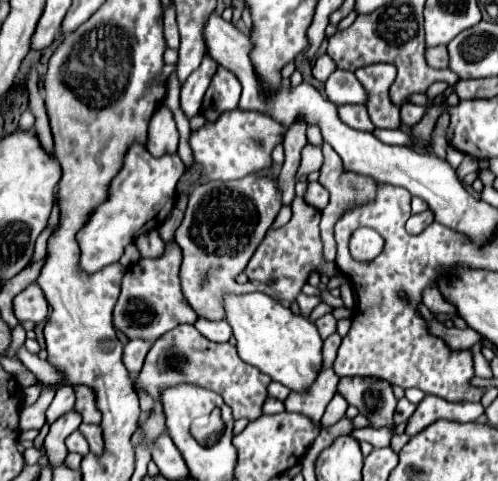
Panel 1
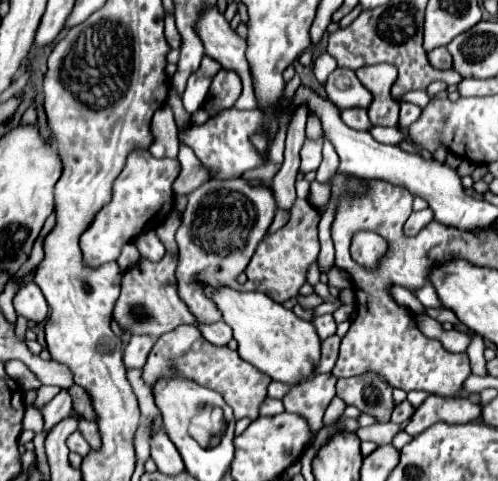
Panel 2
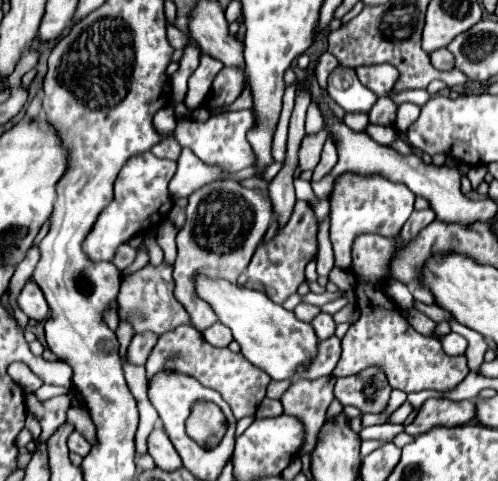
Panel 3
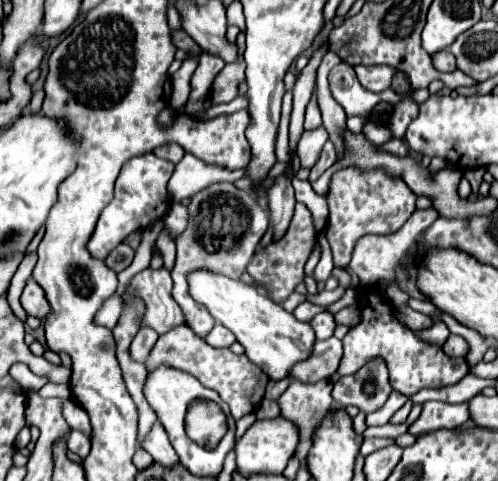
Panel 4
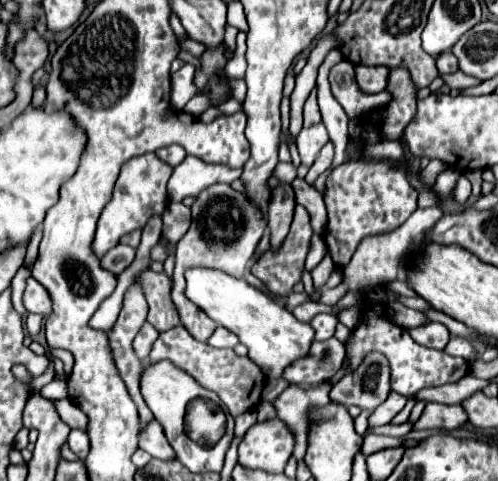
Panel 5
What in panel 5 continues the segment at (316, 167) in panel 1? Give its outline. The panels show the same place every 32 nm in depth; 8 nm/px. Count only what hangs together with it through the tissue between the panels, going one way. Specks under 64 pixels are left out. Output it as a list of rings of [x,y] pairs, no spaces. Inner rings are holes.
[[[322,122],[314,124],[310,128],[302,128],[298,138],[300,140],[296,140],[297,149],[304,166],[311,166],[312,162],[316,160],[316,156],[320,154],[320,148],[330,140],[326,126]]]

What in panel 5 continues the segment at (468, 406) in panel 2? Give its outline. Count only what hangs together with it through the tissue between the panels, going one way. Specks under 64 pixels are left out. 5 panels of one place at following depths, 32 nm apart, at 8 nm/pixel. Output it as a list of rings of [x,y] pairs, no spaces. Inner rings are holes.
[[[428,402],[420,420],[414,424],[416,430],[422,428],[446,428],[446,430],[454,430],[460,428],[468,422],[468,416],[464,412],[464,408],[460,408],[460,404],[456,406],[446,406],[446,404],[436,404],[436,402]]]

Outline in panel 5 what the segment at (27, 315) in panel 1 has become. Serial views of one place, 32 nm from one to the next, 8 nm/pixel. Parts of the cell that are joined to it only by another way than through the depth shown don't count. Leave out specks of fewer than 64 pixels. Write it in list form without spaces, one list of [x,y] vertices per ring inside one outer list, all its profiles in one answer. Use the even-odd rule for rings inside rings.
[[[32,276],[28,278],[28,284],[26,284],[26,292],[24,292],[24,306],[28,312],[32,314],[42,314],[42,316],[48,316],[52,312],[52,300],[48,296],[48,292],[44,290],[44,286],[34,280]]]

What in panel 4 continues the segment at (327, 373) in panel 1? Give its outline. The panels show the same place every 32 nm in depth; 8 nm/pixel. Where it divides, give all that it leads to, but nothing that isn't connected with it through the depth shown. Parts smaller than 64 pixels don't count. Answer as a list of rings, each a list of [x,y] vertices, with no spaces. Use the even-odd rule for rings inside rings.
[[[292,380],[288,390],[278,398],[280,416],[292,420],[292,424],[296,424],[300,432],[300,440],[294,452],[298,460],[306,458],[312,446],[312,432],[332,404],[330,392],[332,392],[330,380],[320,380],[314,384],[302,384]]]

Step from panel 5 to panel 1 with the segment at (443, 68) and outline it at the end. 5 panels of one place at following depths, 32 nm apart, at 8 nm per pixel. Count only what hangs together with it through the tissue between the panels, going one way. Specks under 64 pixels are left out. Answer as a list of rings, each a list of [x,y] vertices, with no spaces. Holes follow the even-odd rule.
[[[436,46],[426,50],[426,62],[432,68],[448,68],[448,50],[446,46]]]

